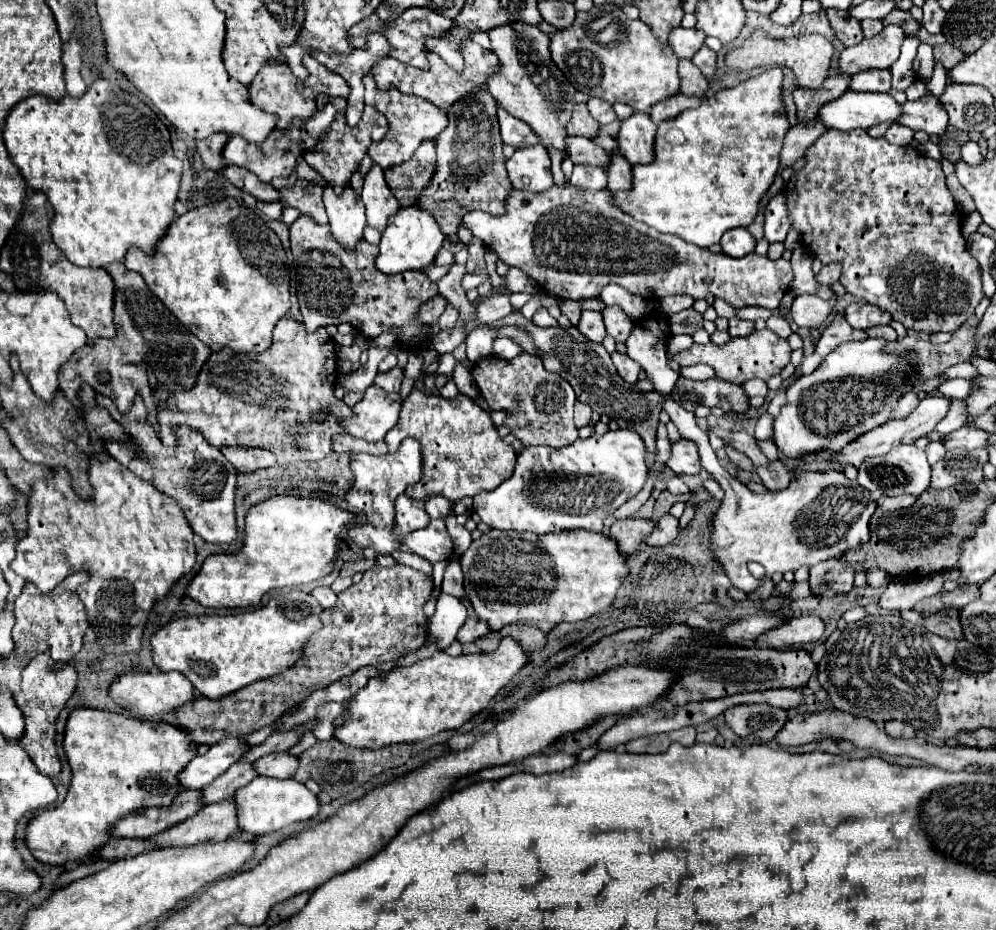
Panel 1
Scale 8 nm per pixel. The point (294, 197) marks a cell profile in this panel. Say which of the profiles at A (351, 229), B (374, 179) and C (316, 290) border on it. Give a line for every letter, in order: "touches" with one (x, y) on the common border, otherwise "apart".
A: touches (324, 205)
B: apart
C: touches (314, 219)

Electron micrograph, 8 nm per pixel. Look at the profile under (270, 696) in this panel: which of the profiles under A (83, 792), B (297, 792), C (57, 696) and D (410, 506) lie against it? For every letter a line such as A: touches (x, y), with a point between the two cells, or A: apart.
A: touches (186, 734)
B: apart
C: apart
D: apart

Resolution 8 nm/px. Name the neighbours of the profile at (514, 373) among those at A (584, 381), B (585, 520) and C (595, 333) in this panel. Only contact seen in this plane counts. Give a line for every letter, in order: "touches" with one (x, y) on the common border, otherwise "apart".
A: touches (558, 375)
B: touches (552, 446)
C: apart

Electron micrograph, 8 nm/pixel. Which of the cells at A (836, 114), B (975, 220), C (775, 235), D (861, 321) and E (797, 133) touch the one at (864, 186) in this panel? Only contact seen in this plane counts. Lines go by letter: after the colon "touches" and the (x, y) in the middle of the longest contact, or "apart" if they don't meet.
A: touches (847, 130)
B: touches (961, 230)
C: touches (788, 210)
D: touches (878, 307)
E: touches (813, 141)

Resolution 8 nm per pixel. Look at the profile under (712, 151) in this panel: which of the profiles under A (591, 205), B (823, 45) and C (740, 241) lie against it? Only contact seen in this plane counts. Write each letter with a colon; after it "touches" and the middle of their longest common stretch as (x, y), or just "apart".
A: touches (654, 227)
B: touches (774, 66)
C: touches (731, 229)

